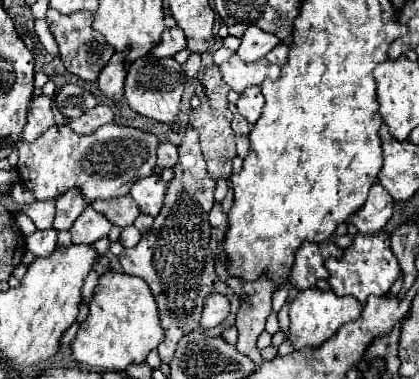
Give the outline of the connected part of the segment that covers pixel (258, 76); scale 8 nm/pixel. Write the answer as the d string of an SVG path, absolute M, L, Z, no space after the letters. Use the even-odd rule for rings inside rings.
M232 55L226 63L220 65L224 81L230 89L242 93L250 85L260 85L264 79L276 81L280 77L280 67L272 65L268 59L260 59L254 63L242 63L236 55Z

